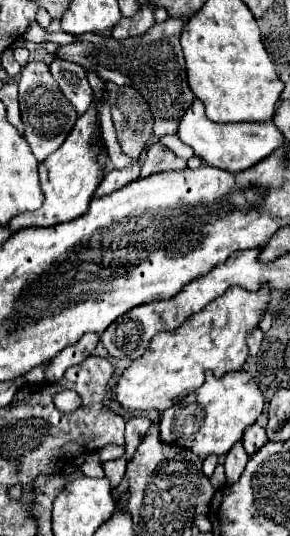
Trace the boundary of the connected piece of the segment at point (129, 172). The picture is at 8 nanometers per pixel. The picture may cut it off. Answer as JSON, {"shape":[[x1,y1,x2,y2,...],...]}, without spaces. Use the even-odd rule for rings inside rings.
{"shape":[[125,168,125,170,111,170,105,174,103,182,99,184,95,196,105,196,105,194,111,194,119,188,123,188,125,184,133,182,139,178,139,170,137,168]]}

